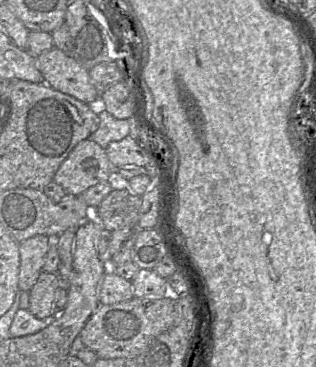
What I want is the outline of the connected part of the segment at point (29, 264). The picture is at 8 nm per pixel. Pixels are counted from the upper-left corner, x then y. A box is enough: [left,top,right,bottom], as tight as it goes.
[18,235,55,291]

